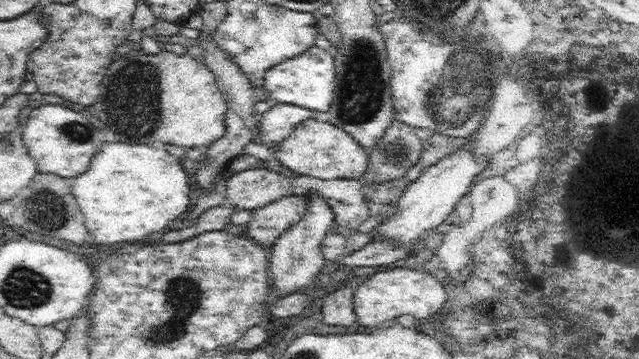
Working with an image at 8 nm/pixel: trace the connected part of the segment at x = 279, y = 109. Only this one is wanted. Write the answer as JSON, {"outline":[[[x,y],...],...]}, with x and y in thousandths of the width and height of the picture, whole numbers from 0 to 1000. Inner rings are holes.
{"outline":[[[427,287],[424,301],[412,318],[408,354],[408,398],[424,409],[437,404],[455,362],[480,331],[487,331],[493,315],[477,298],[454,287]]]}

